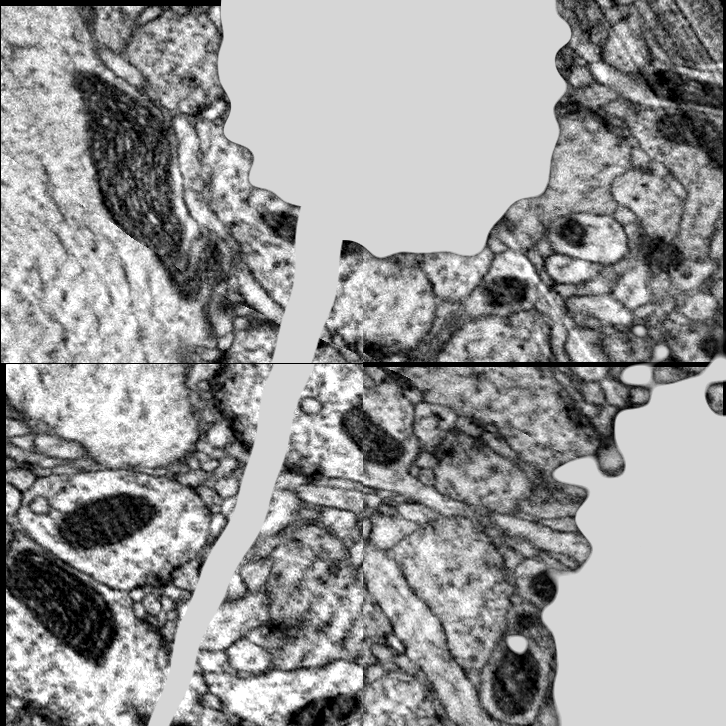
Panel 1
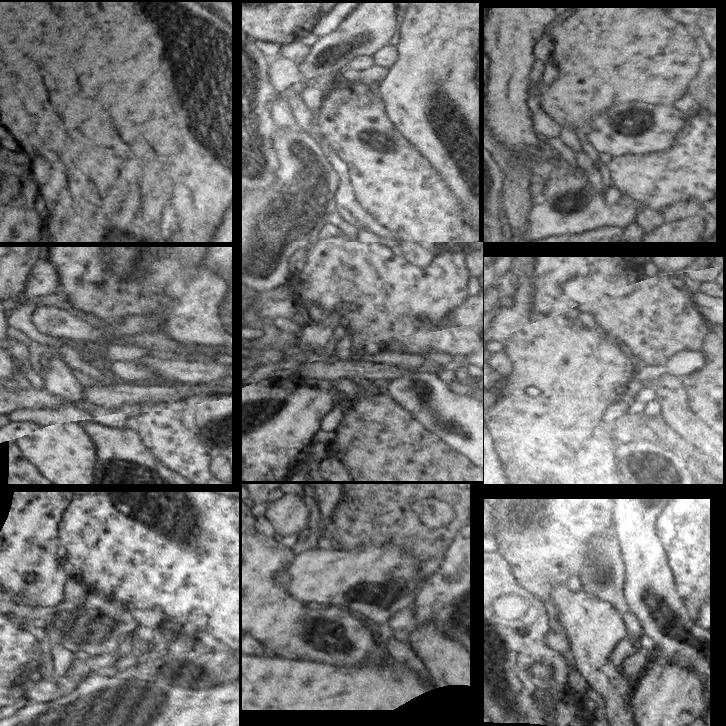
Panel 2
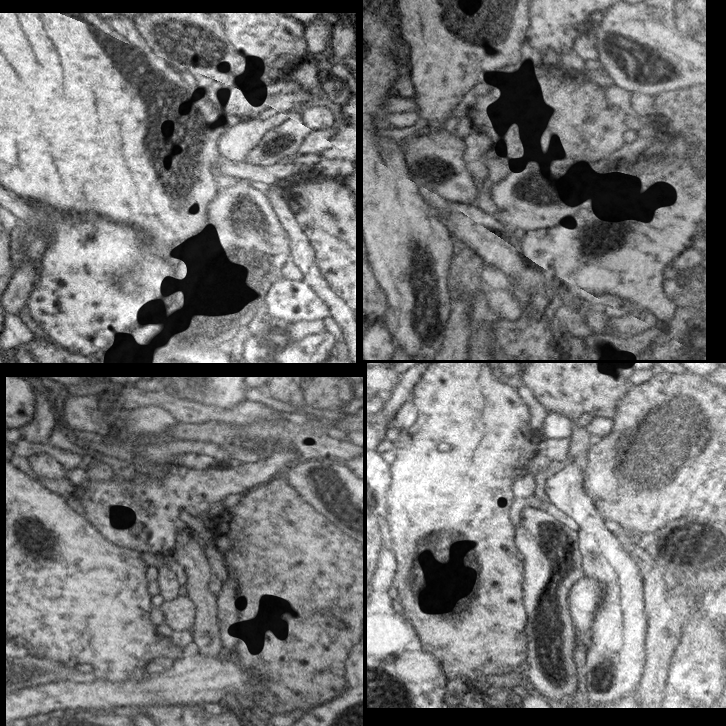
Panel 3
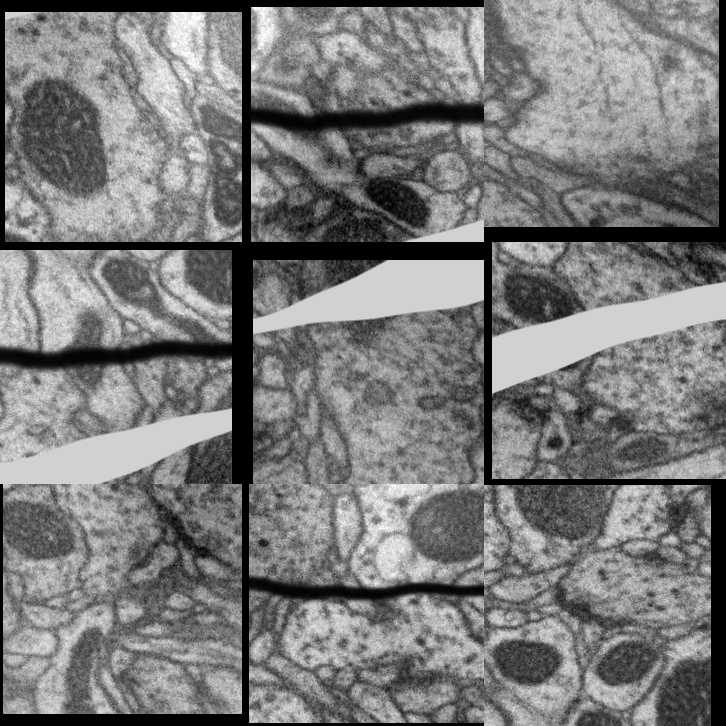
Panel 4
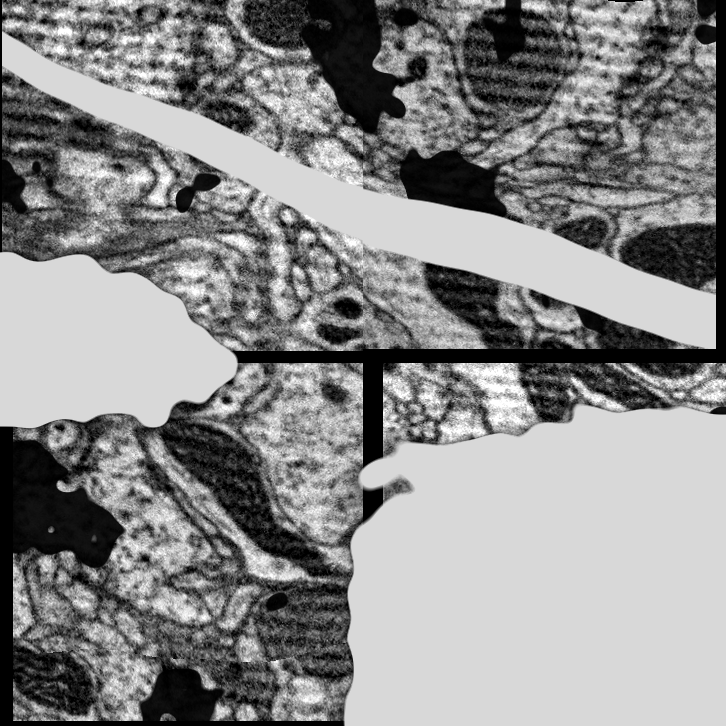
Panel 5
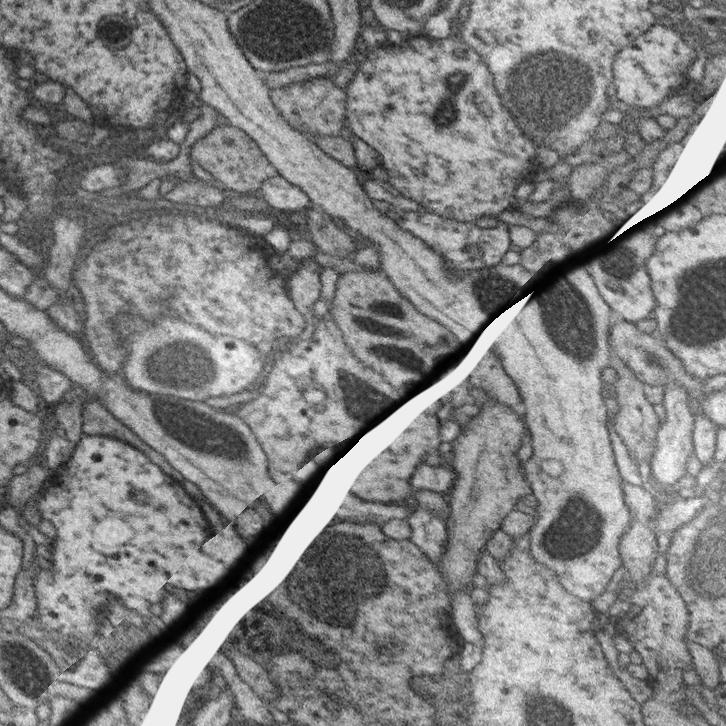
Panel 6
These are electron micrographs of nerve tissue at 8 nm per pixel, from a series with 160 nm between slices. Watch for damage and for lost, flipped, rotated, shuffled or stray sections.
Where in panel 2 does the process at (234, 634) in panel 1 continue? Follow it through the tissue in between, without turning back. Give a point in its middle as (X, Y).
(288, 515)

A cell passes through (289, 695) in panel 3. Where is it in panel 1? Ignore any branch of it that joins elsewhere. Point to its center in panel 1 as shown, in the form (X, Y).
(318, 598)

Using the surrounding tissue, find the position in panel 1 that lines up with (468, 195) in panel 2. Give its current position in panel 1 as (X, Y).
(396, 289)

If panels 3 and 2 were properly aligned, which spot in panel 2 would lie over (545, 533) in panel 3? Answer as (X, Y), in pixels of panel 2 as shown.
(644, 465)

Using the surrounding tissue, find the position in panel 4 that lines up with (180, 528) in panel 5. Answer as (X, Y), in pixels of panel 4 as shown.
(468, 640)

